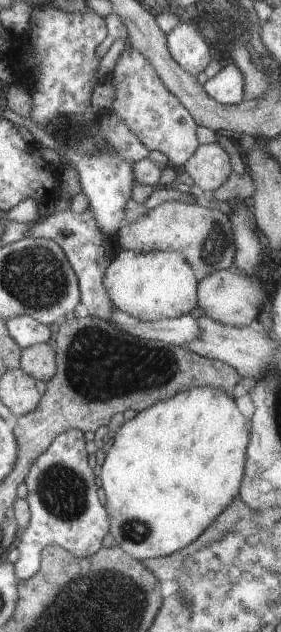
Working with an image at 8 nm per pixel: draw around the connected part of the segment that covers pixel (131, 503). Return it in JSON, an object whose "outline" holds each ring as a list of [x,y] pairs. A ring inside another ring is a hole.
{"outline":[[[211,386],[196,387],[182,391],[172,398],[157,402],[156,405],[139,411],[134,418],[125,422],[124,426],[121,426],[115,432],[115,441],[106,454],[104,463],[97,469],[106,497],[106,506],[109,509],[110,519],[112,520],[112,529],[110,529],[110,532],[114,540],[116,540],[117,546],[122,547],[122,550],[125,550],[131,557],[143,561],[176,553],[180,549],[186,548],[191,542],[196,541],[240,494],[241,482],[245,476],[246,457],[248,456],[249,426],[249,421],[238,409],[236,399],[232,397],[231,392]]]}

